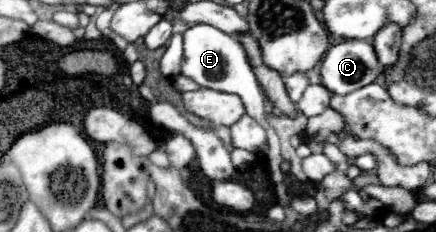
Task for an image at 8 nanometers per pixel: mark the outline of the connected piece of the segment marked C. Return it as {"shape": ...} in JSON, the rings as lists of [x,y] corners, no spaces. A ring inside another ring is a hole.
{"shape":[[[342,40],[328,48],[322,60],[322,86],[332,94],[350,94],[372,84],[382,72],[374,46],[366,40]]]}

